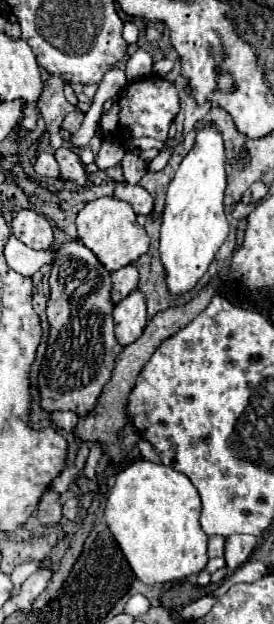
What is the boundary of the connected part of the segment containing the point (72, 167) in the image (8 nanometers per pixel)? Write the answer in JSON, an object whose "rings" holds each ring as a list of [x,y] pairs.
{"rings":[[[58,149],[56,151],[56,161],[60,165],[60,177],[62,179],[68,179],[72,183],[76,183],[78,187],[86,187],[88,185],[88,177],[86,177],[86,171],[80,163],[80,159],[68,151],[68,149]]]}

